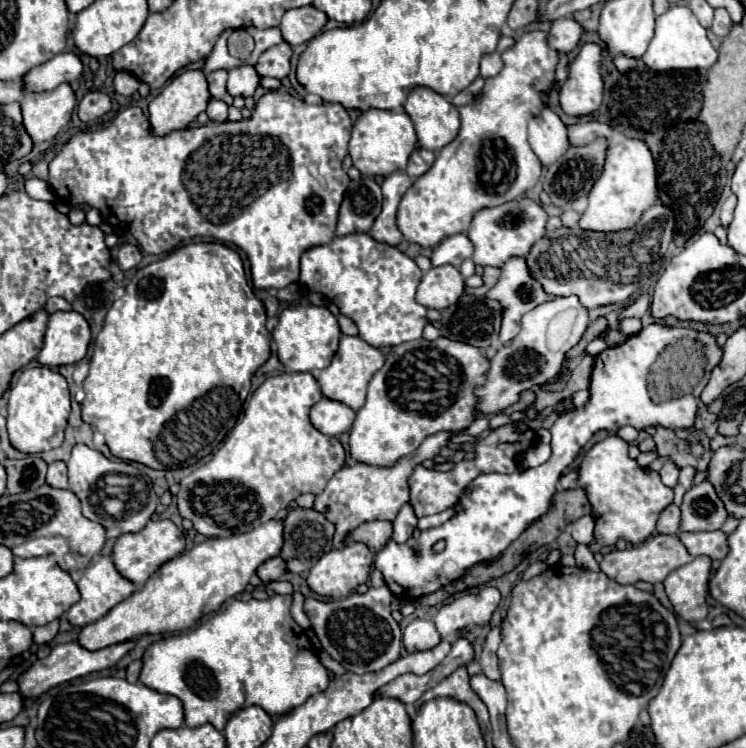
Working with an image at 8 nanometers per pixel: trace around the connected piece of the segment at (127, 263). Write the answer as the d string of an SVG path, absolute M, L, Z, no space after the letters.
M122 244L120 250L118 250L118 258L116 260L118 260L120 270L130 270L130 268L134 268L142 260L140 248L134 246L134 244Z

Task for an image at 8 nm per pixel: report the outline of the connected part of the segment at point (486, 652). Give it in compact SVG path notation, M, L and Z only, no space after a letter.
M492 628L488 632L482 656L478 660L478 664L482 666L482 672L490 678L490 680L500 680L500 668L498 668L498 658L496 658L496 650L500 644L502 636L500 636L500 628Z

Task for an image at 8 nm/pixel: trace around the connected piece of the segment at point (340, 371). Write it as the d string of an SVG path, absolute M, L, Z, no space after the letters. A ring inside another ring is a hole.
M342 336L338 352L334 354L332 362L322 370L318 384L322 388L322 394L330 400L342 402L350 406L352 410L360 410L366 400L366 388L370 378L384 366L384 356L378 348L366 344L360 336Z

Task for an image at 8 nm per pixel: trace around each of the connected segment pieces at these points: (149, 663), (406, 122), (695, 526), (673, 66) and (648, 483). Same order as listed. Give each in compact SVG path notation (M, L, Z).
M274 594L268 600L232 600L224 610L212 614L208 622L192 628L188 634L174 634L154 642L144 652L144 674L140 672L140 682L158 692L178 696L184 704L184 722L188 728L202 724L212 724L222 730L228 718L246 706L260 706L270 716L280 716L292 708L304 704L310 696L326 690L328 670L320 664L310 640L300 634L300 628L290 616L292 596Z
M370 108L362 112L350 134L348 154L354 166L366 176L390 176L396 170L404 170L410 152L416 148L416 132L410 116L404 110L378 110Z
M702 480L694 484L686 494L680 506L680 530L698 532L698 530L720 530L728 518L722 500L716 496L712 484Z
M672 4L666 14L656 18L656 34L648 44L642 60L648 68L664 72L664 70L695 71L710 68L718 58L718 52L706 38L706 30L696 20L694 12L686 4Z
M608 436L596 442L582 458L576 482L588 496L594 516L594 538L588 544L592 552L604 546L614 546L620 538L630 544L640 544L656 530L658 514L672 504L674 492L662 484L660 474L642 468L628 454L628 442L620 436Z

